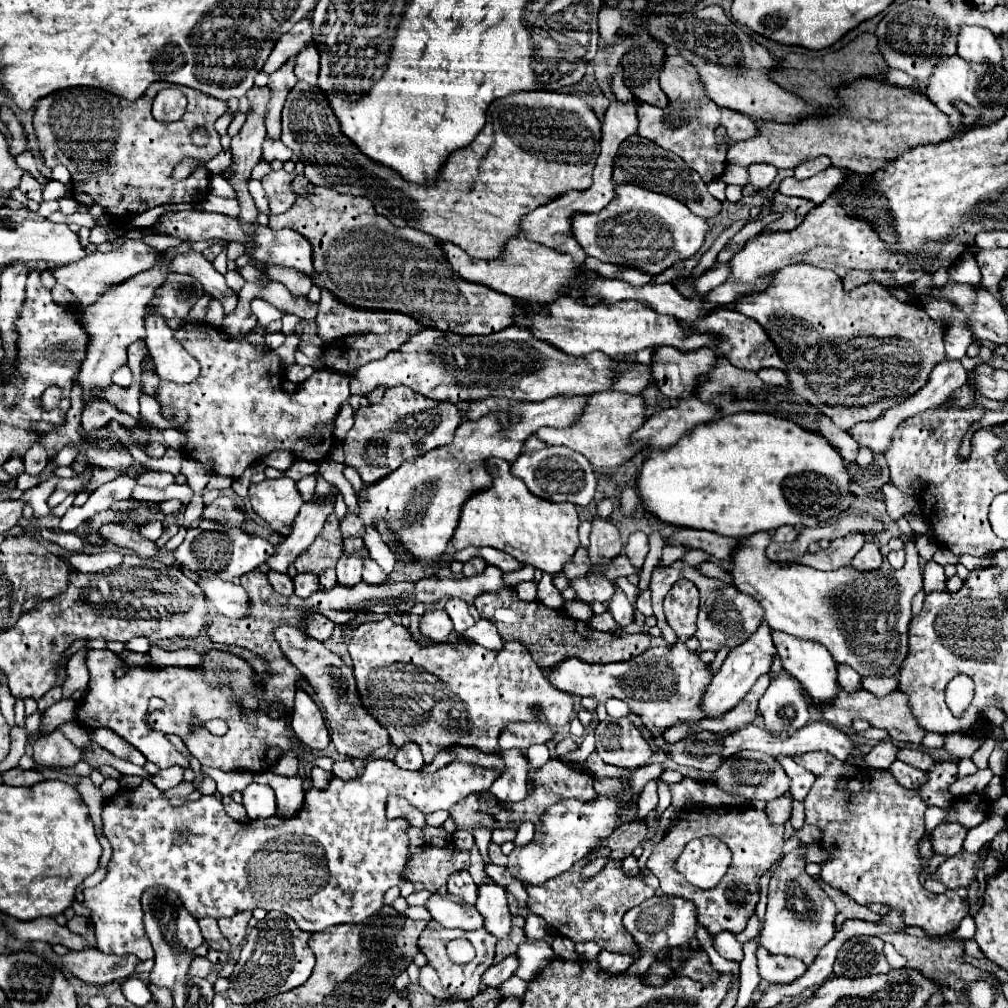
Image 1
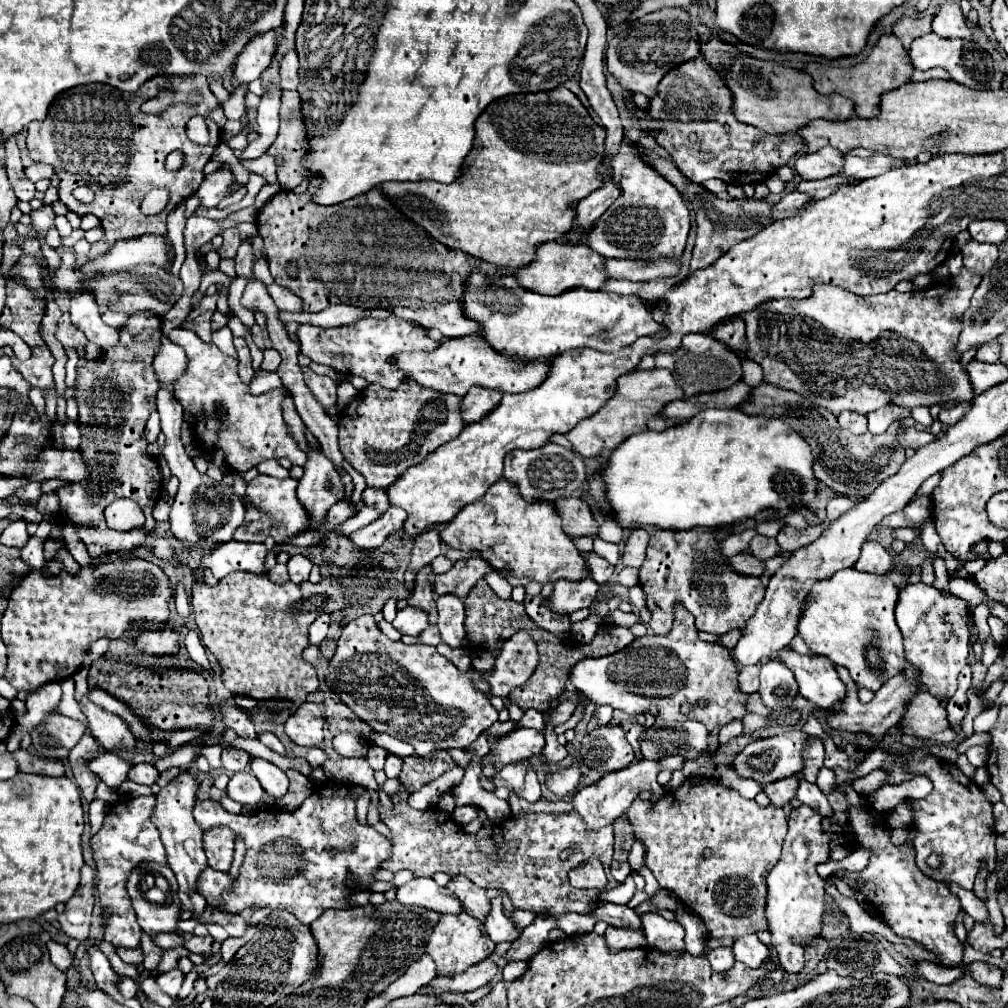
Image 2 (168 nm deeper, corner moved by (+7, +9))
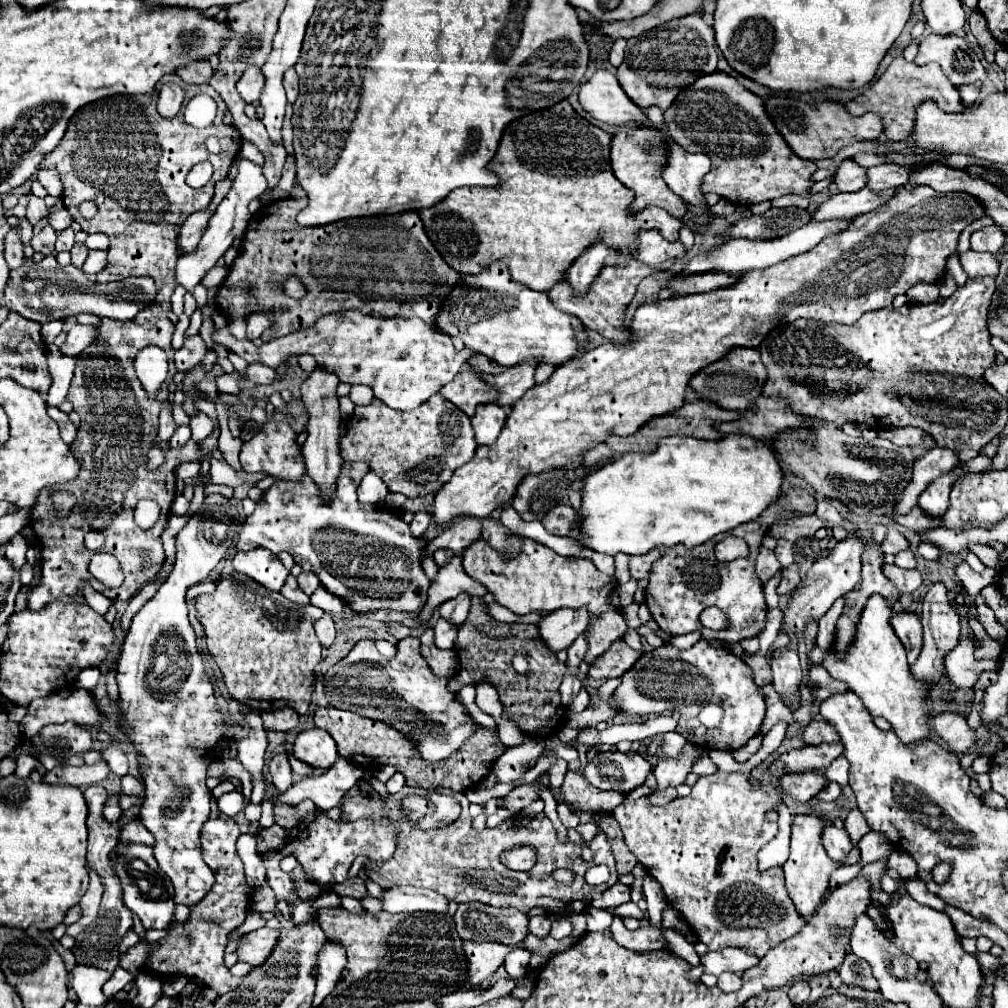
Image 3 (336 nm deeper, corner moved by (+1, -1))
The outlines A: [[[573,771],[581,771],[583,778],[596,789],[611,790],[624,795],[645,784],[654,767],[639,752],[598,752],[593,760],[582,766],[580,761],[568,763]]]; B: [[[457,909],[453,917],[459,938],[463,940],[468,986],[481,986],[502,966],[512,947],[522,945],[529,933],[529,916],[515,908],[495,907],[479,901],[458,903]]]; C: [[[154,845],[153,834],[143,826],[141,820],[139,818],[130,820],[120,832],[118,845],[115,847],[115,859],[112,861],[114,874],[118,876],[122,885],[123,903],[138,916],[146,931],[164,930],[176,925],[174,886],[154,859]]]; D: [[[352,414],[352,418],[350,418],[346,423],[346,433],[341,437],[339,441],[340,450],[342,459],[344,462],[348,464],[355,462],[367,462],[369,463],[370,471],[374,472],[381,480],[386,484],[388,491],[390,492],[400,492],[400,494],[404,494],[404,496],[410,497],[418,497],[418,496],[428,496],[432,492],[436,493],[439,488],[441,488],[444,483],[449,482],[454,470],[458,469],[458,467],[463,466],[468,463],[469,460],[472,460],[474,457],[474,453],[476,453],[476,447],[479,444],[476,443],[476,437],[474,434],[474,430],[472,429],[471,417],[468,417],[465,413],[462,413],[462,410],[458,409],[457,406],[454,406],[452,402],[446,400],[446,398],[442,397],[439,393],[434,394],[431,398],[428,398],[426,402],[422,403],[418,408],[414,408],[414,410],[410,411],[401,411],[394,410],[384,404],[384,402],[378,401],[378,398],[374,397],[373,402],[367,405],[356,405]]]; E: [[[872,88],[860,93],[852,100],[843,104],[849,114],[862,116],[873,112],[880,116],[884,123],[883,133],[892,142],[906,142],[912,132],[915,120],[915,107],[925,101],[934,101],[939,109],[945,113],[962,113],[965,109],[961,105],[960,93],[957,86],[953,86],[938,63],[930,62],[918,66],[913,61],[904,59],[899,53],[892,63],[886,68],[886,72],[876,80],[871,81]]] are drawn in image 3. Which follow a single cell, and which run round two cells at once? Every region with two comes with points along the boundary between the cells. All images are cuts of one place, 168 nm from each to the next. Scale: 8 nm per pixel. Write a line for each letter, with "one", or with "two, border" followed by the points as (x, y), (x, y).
A: one
B: two, border (463, 941), (465, 939), (499, 941), (512, 946)
C: two, border (153, 848), (144, 844), (130, 844), (119, 846), (115, 850)
D: one
E: one

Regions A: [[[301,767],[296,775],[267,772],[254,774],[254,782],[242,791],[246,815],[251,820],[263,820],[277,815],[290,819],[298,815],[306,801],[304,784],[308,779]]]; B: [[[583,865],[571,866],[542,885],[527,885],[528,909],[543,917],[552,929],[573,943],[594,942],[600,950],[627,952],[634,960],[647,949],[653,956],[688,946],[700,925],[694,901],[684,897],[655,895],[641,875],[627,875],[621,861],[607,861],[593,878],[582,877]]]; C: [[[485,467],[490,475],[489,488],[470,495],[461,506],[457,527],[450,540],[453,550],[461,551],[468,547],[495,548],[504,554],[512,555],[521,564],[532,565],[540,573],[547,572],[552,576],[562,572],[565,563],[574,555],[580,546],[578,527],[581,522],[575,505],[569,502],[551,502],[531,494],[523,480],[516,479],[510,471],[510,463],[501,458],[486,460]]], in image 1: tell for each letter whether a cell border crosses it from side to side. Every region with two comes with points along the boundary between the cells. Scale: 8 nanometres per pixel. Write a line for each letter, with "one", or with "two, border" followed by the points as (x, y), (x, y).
A: two, border (254, 782), (268, 784), (274, 791), (276, 814)
B: two, border (654, 895), (645, 897), (638, 904), (632, 905), (621, 918), (622, 926), (644, 951)
C: one

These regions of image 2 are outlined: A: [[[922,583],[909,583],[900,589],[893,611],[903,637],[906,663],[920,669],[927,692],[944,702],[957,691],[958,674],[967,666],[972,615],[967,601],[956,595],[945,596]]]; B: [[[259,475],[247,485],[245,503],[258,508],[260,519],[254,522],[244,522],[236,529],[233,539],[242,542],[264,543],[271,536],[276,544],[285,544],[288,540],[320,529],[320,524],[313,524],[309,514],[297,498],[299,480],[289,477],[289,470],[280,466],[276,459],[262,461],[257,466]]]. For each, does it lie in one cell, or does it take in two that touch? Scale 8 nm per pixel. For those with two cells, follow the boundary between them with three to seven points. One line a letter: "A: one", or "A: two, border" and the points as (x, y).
A: one
B: two, border (259, 475), (267, 474), (278, 478), (289, 477)

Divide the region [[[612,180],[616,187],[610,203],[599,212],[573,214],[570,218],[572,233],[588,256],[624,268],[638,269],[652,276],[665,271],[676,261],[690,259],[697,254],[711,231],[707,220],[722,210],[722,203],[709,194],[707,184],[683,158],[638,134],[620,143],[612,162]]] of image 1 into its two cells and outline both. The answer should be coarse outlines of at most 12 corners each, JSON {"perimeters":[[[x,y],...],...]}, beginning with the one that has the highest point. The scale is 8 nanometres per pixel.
{"perimeters":[[[633,134],[612,162],[617,185],[673,197],[704,219],[722,203],[679,155]],[[626,184],[570,223],[588,256],[654,276],[711,231]]]}

